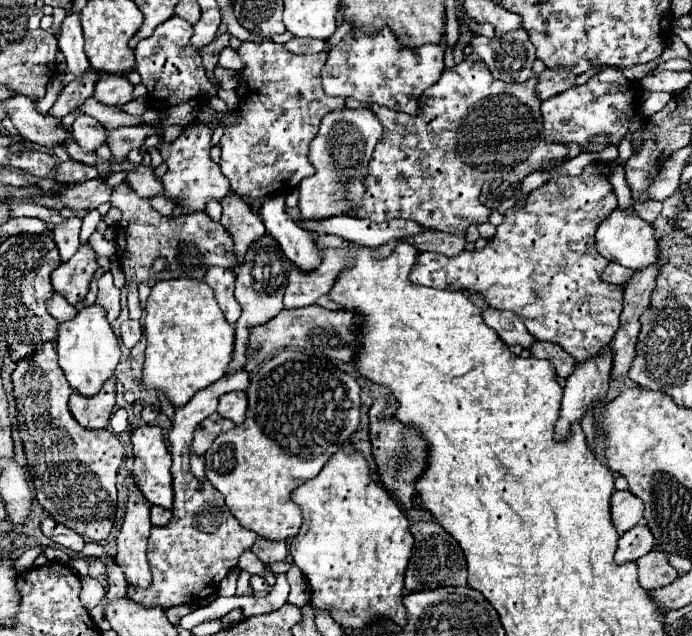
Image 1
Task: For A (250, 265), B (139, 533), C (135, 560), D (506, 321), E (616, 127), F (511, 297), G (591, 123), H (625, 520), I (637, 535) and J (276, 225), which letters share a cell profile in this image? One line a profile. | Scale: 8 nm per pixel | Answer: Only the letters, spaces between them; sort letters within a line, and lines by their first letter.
A
B C
D
E G
F
H
I
J

